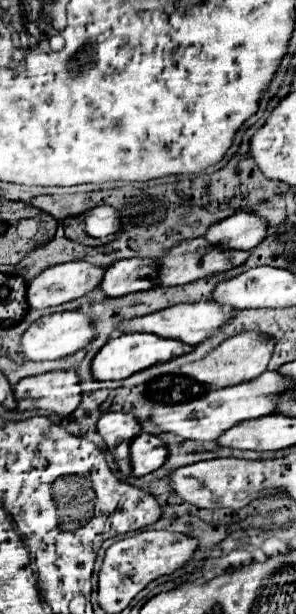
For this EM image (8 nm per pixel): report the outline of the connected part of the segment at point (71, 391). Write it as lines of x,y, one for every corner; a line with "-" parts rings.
57,370
39,376
29,376
29,386
35,386
35,400
21,398
17,402
17,412
27,412
35,408
53,412
63,418
69,416
81,402
81,388
75,370

